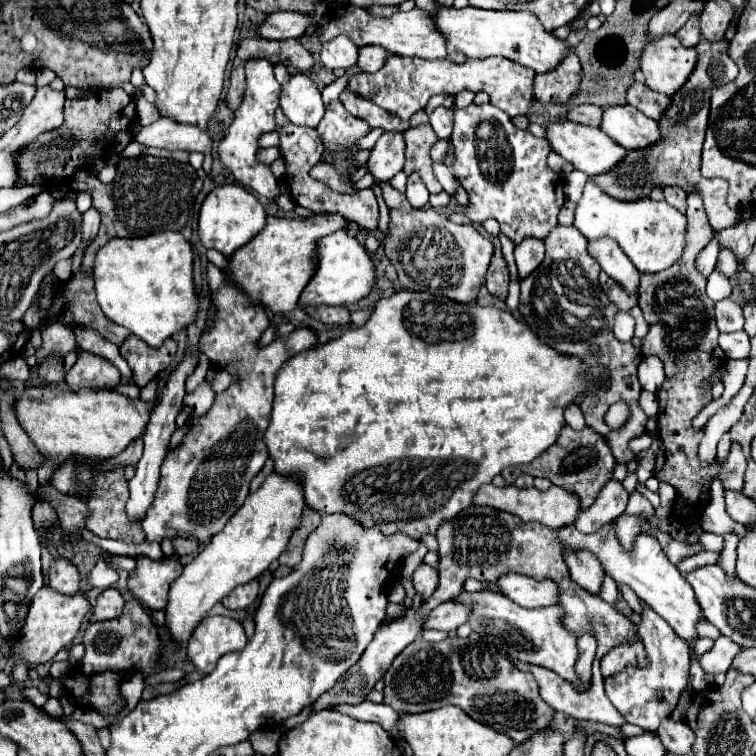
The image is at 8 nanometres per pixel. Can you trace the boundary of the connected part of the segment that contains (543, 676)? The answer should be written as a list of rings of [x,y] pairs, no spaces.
[[[595,658],[593,661],[592,689],[590,689],[586,695],[574,691],[574,689],[570,687],[570,683],[566,683],[564,679],[558,679],[558,675],[554,675],[552,671],[546,671],[546,669],[542,669],[542,667],[532,665],[530,673],[538,679],[542,699],[544,699],[548,705],[552,705],[552,709],[562,711],[562,713],[566,713],[566,715],[570,715],[570,717],[574,717],[574,719],[588,719],[588,721],[598,721],[598,723],[606,723],[606,725],[612,725],[612,727],[620,727],[620,725],[624,725],[626,721],[622,721],[622,715],[618,715],[618,711],[614,711],[614,705],[610,703],[610,699],[608,699],[606,693],[604,693],[604,677],[601,674],[600,663],[601,659],[599,658]]]

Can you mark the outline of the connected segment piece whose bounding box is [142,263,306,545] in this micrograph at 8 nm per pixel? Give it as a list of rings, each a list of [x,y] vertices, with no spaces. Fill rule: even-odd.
[[[208,263],[206,275],[212,301],[218,307],[218,317],[216,325],[202,335],[200,349],[208,355],[216,369],[224,369],[240,379],[224,393],[216,395],[210,411],[204,415],[190,415],[186,419],[188,433],[180,447],[166,455],[154,503],[142,521],[146,541],[162,543],[162,539],[194,537],[200,545],[204,545],[222,531],[226,521],[238,511],[238,507],[242,507],[246,495],[250,493],[250,481],[262,471],[268,459],[264,433],[270,425],[274,375],[284,361],[300,351],[306,351],[306,347],[294,347],[286,341],[284,351],[278,353],[260,349],[258,341],[270,325],[266,309],[250,299],[244,299],[244,305],[238,305],[236,297],[240,291],[212,263]]]

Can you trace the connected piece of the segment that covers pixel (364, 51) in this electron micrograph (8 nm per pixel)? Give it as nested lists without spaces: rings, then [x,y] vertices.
[[[362,47],[360,49],[360,55],[358,55],[358,65],[366,71],[366,73],[376,73],[384,63],[386,59],[390,57],[392,53],[386,51],[384,47]]]

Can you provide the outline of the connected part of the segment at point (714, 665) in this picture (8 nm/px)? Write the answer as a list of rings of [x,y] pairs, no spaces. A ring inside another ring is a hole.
[[[724,635],[720,639],[716,639],[716,645],[702,655],[702,659],[698,659],[702,663],[702,667],[706,667],[708,673],[718,675],[718,673],[726,673],[728,667],[732,665],[734,657],[742,651],[742,647],[738,647],[738,643],[734,643],[732,639],[726,639]]]

